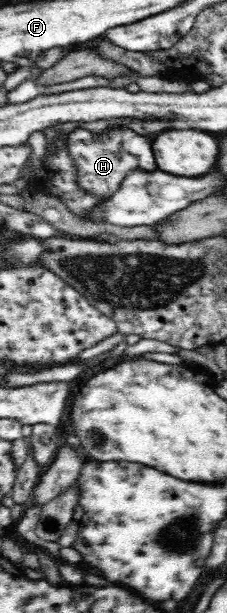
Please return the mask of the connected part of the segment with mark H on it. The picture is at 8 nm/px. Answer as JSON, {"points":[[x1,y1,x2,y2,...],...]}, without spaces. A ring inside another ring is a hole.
{"points":[[125,126,106,131,98,139,92,138,92,134,84,129,70,132,68,148,74,156,74,164,79,169,79,183,88,193,94,193,101,199,109,199,116,189,120,187,120,181,130,171,156,171,157,165,152,157,151,143,144,141,131,129]]}

